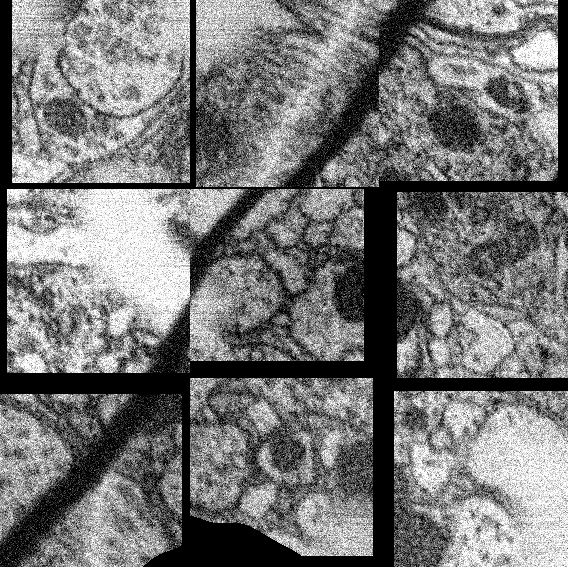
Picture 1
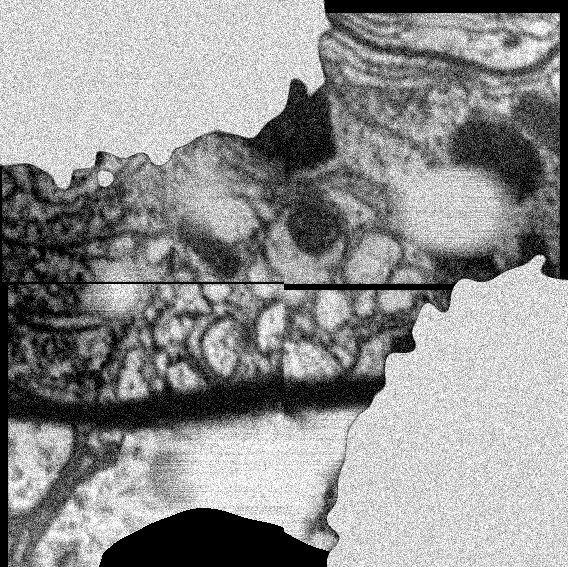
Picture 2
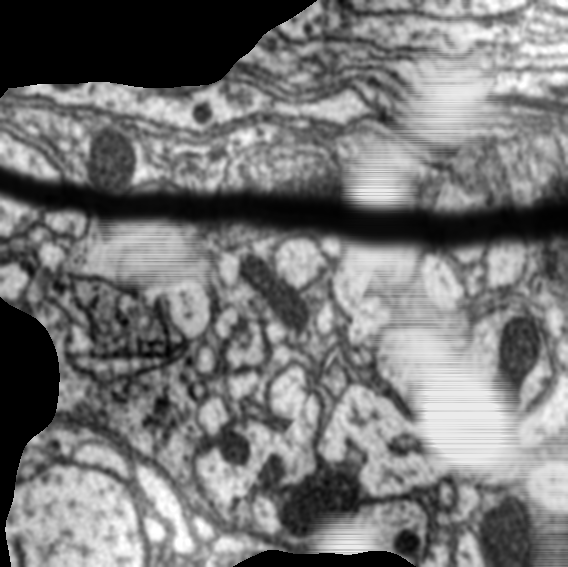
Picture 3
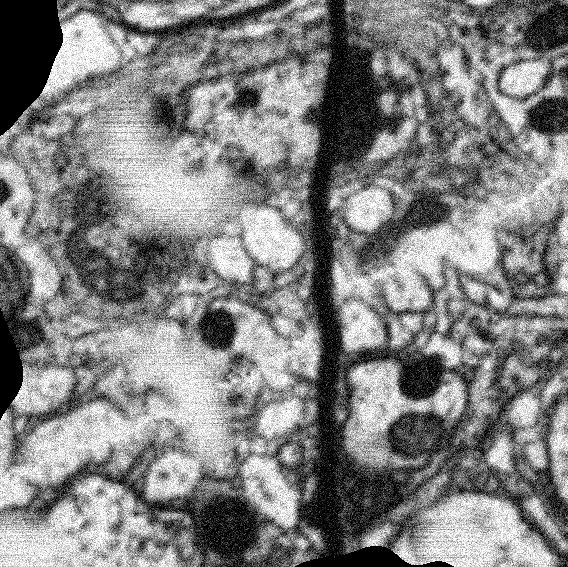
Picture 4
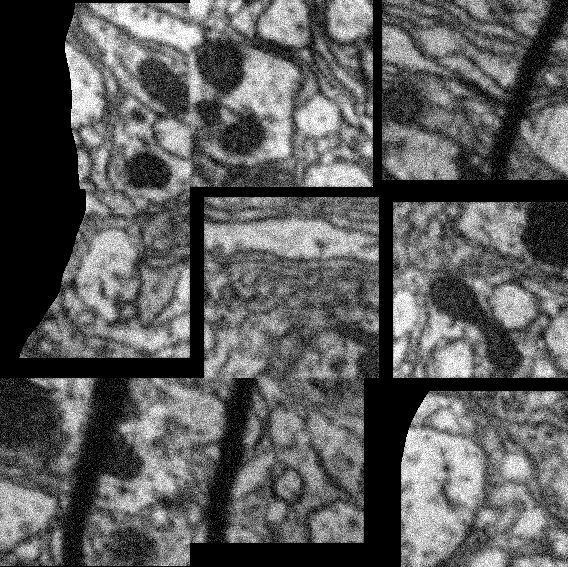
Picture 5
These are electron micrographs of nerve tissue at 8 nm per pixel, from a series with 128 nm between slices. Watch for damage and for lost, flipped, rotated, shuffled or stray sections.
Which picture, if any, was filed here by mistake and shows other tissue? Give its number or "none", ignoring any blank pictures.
none

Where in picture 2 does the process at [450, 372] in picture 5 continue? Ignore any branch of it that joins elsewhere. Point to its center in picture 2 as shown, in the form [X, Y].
[184, 296]

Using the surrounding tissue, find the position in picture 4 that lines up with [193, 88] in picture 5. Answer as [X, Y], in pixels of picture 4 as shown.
[439, 415]

